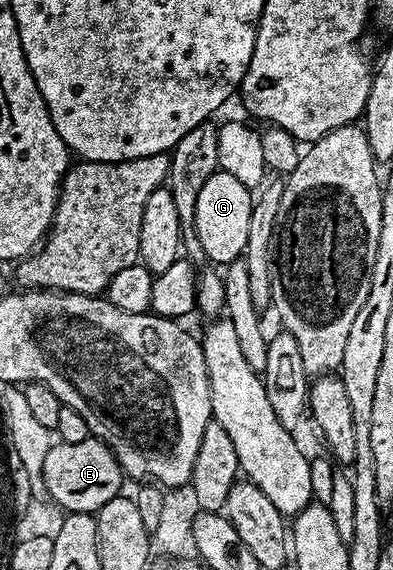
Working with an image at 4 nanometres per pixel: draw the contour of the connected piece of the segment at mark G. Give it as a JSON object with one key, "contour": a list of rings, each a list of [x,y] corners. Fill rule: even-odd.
{"contour":[[[218,169],[214,175],[207,177],[195,204],[195,229],[206,260],[209,258],[213,263],[228,265],[244,256],[254,198],[254,192],[245,187],[243,181],[231,177],[231,173]]]}

